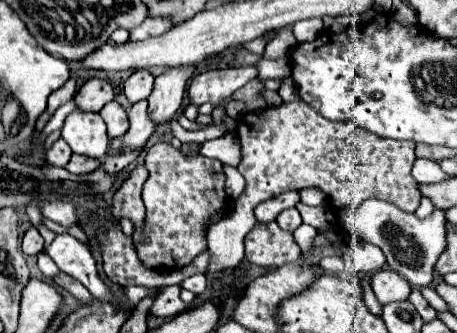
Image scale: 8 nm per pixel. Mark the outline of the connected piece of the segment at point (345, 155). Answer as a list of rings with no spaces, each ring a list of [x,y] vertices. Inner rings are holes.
[[[304,101],[282,103],[260,113],[246,113],[238,119],[236,135],[242,145],[242,163],[238,169],[246,179],[246,189],[236,199],[234,213],[208,229],[208,273],[220,273],[240,265],[244,259],[244,237],[256,225],[254,207],[284,191],[316,187],[326,193],[338,213],[342,207],[354,207],[370,197],[388,201],[408,213],[420,205],[422,195],[410,173],[416,161],[416,143],[412,141],[384,139],[356,127],[352,121],[328,121]]]

